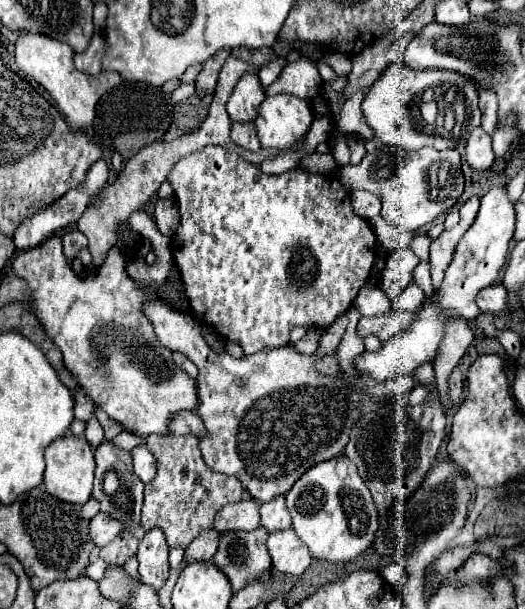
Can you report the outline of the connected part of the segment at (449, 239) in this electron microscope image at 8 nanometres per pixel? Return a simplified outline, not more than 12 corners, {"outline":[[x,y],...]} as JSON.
{"outline":[[459,211],[461,221],[431,243],[429,263],[435,290],[477,211]]}

